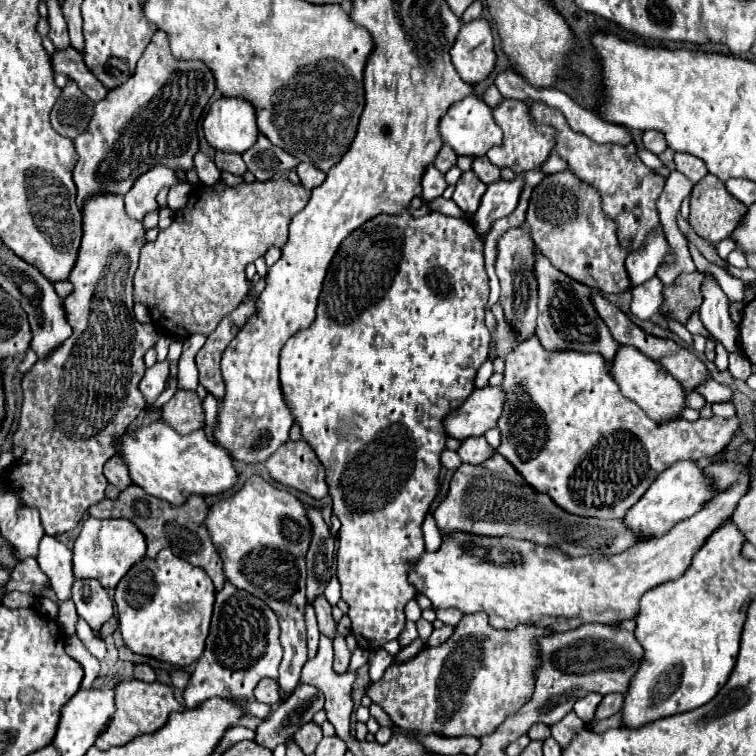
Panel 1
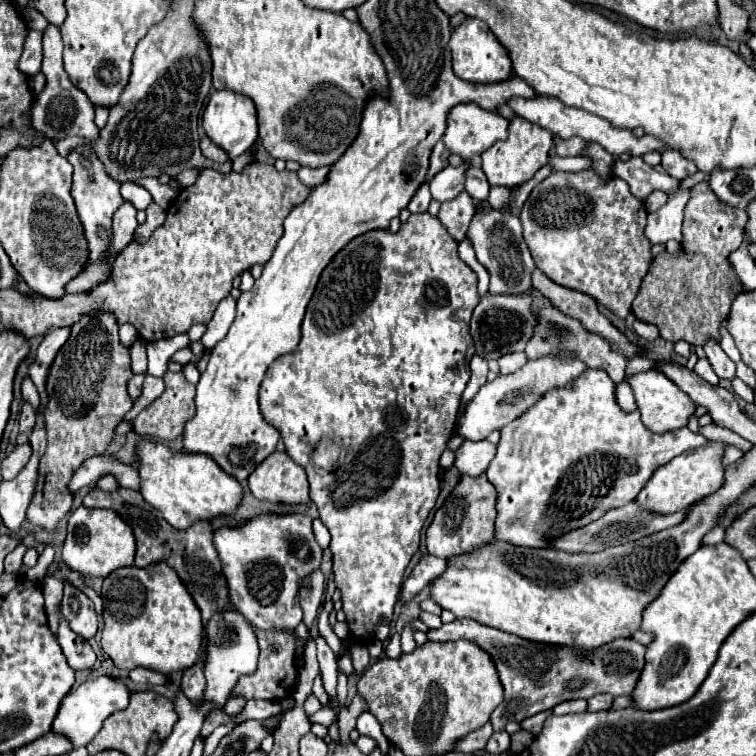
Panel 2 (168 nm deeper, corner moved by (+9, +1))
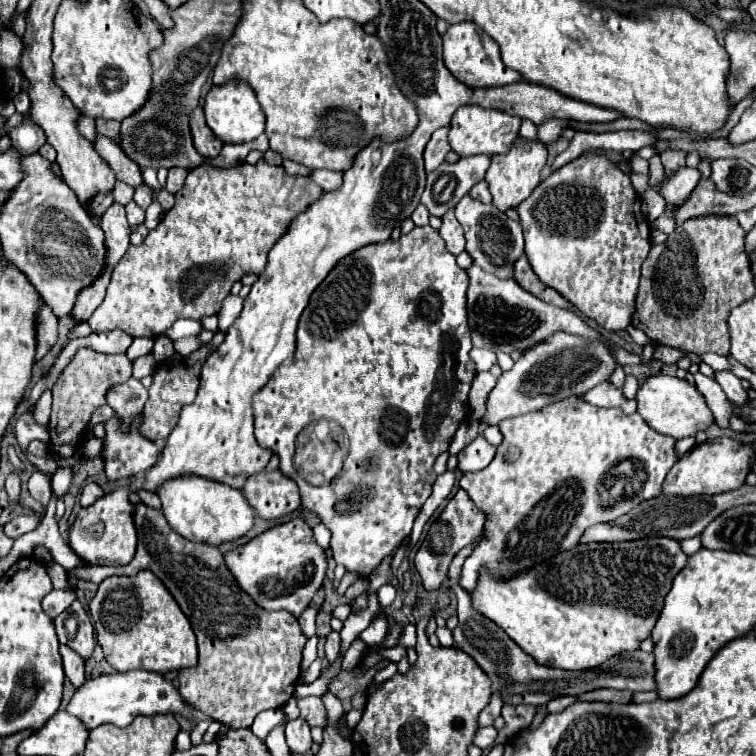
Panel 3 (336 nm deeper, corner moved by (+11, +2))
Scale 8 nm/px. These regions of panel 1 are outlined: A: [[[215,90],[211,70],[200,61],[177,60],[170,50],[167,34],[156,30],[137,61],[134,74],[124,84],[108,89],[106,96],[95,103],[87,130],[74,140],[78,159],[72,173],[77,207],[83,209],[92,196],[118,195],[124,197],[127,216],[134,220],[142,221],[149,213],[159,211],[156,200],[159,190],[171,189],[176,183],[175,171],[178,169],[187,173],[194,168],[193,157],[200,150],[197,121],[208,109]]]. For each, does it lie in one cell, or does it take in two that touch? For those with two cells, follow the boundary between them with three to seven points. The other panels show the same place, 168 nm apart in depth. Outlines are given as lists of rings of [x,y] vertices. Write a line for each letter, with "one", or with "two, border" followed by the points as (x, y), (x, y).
A: two, border (174, 171), (163, 163), (155, 164), (134, 180), (124, 196)

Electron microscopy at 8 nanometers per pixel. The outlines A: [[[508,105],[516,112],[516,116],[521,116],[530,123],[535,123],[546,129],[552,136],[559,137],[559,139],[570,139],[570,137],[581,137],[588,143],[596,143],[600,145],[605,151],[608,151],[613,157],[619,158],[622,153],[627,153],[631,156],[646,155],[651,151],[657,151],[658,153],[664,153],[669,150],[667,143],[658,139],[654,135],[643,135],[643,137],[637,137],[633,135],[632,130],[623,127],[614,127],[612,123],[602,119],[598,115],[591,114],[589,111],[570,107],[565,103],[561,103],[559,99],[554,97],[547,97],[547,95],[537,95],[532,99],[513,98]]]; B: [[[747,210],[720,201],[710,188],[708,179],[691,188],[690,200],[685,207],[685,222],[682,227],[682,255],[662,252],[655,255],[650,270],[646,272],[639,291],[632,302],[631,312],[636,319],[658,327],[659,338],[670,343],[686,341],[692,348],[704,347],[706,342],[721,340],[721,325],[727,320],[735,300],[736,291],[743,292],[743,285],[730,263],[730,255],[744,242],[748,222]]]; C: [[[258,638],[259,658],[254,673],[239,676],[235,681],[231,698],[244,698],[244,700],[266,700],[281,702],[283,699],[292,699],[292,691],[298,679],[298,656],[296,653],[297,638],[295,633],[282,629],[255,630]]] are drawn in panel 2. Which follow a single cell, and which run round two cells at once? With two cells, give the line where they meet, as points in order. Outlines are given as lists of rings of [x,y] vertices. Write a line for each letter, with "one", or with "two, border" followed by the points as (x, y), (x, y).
A: one
B: one
C: one

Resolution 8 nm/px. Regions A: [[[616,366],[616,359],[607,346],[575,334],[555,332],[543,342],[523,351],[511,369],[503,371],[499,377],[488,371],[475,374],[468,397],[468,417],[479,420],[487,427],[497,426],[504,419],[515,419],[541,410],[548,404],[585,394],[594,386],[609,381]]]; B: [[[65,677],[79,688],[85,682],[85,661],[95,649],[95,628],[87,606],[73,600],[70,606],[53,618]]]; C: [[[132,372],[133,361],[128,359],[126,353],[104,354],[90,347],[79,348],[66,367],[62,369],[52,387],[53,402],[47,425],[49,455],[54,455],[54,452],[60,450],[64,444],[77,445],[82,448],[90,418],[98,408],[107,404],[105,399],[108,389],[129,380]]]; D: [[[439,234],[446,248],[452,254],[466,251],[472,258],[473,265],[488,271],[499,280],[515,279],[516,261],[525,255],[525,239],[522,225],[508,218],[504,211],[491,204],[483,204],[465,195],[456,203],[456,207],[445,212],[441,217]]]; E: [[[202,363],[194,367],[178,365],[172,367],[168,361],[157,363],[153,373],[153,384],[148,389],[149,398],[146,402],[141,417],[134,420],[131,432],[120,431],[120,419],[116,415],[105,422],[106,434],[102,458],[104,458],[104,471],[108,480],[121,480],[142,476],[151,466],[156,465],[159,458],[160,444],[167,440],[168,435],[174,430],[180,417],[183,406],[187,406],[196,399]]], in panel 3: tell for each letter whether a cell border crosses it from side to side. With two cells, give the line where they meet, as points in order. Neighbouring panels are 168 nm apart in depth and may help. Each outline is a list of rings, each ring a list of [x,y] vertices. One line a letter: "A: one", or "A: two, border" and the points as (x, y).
A: two, border (497, 377), (493, 387), (486, 395), (484, 411), (479, 421)
B: two, border (60, 645), (66, 644), (84, 661)
C: one
D: two, border (455, 208), (454, 214), (462, 228), (465, 250)
E: two, border (141, 417), (138, 432), (157, 443)

